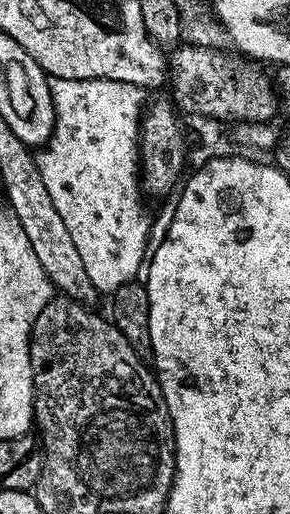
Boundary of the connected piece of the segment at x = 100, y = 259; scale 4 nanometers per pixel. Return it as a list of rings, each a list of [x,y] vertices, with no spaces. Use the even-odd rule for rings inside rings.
[[[54,79],[49,89],[53,99],[53,135],[48,145],[36,153],[40,176],[51,196],[52,205],[63,218],[71,240],[79,250],[87,276],[98,293],[112,294],[116,288],[134,279],[147,260],[145,243],[149,240],[149,216],[137,197],[143,92],[135,84],[118,80]]]

